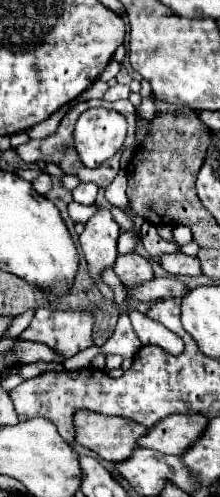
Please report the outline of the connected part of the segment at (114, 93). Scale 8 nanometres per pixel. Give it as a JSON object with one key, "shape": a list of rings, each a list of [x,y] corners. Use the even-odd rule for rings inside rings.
{"shape":[[[115,84],[115,86],[111,86],[111,88],[105,92],[103,100],[107,100],[107,102],[115,102],[115,100],[121,100],[121,98],[127,98],[127,96],[129,96],[129,86]]]}

